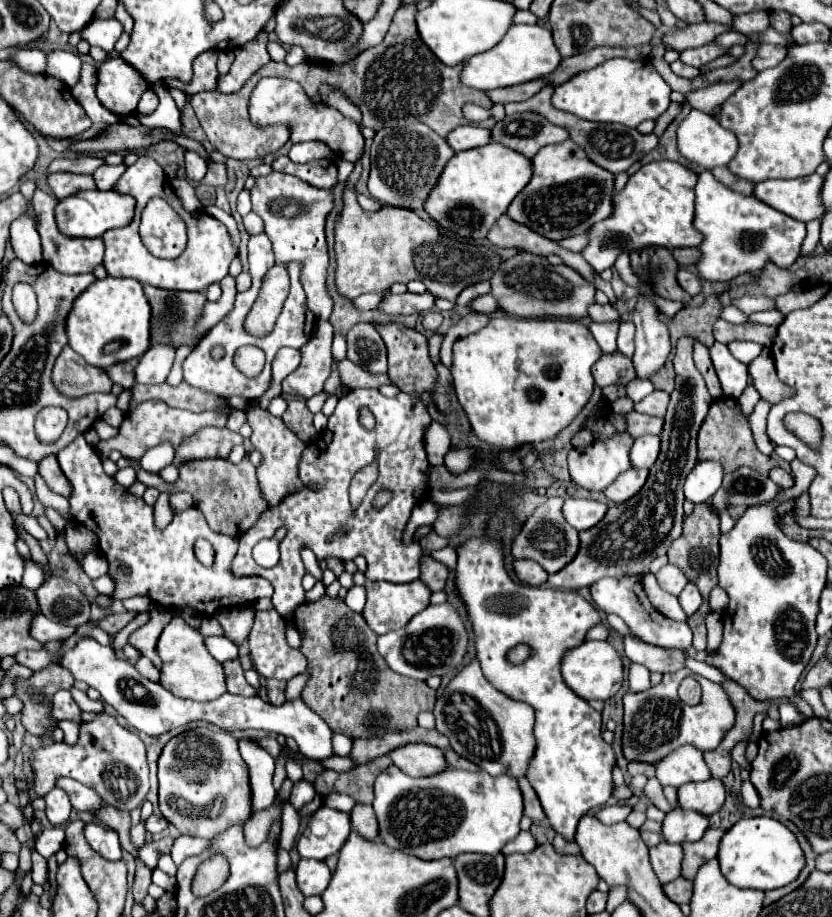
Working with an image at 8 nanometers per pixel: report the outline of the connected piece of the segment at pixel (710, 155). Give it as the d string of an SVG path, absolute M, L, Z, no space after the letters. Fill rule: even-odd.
M692 109L678 127L678 149L686 159L706 169L714 169L734 159L738 139L712 115Z

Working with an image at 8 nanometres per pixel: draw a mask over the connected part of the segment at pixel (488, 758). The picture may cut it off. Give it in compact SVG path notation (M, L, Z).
M472 659L442 691L434 707L434 717L436 729L450 739L450 747L460 753L460 757L476 763L490 775L508 775L514 779L526 775L536 749L534 709L528 703L512 701L488 685L476 659Z

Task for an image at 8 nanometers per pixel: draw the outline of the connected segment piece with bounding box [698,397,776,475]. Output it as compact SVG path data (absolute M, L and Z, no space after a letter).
M719 398L710 407L710 413L704 421L704 425L700 427L698 433L698 459L716 459L724 465L726 473L736 471L736 465L746 465L762 475L768 475L772 467L776 467L776 461L772 457L762 455L756 449L756 443L752 441L752 433L748 427L748 419L740 413L740 405L737 400L730 398Z

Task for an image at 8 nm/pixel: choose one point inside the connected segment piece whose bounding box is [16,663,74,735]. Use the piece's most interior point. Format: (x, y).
(36, 692)

